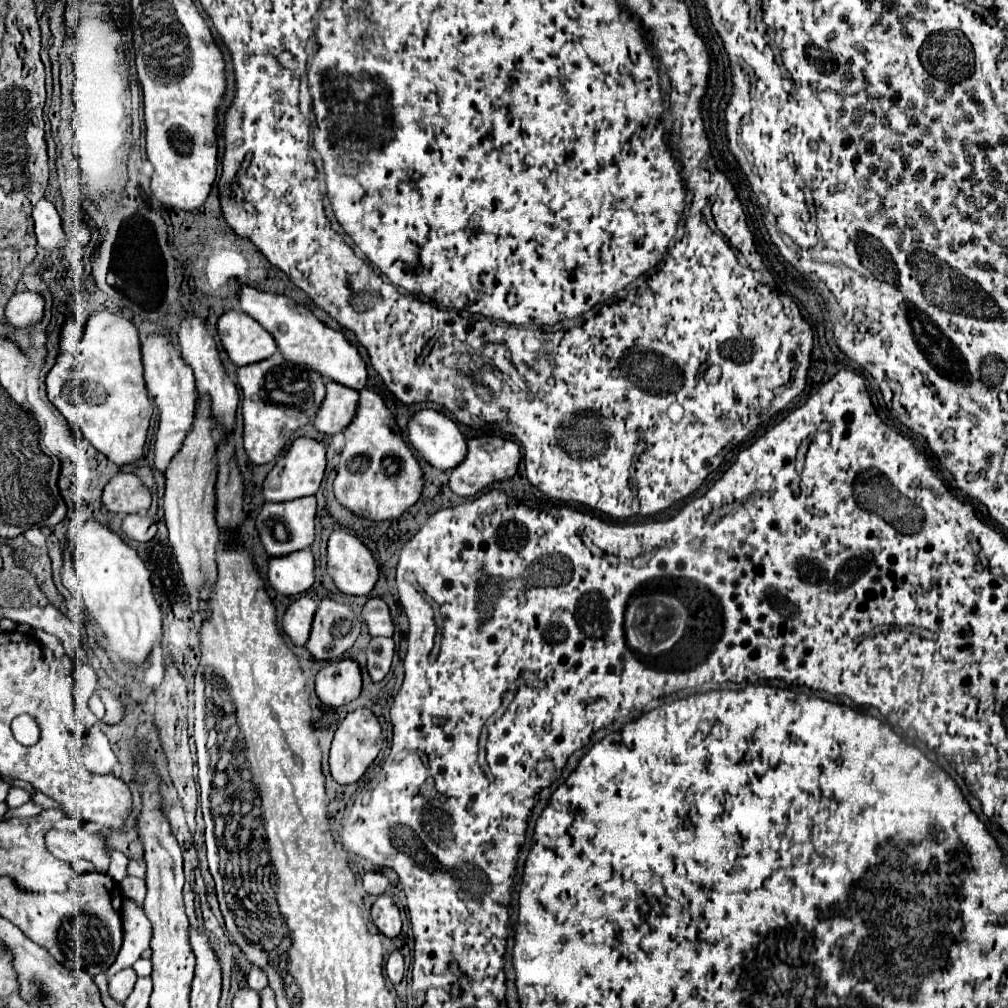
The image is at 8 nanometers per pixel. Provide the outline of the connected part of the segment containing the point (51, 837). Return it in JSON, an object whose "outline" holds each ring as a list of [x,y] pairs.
{"outline":[[[53,828],[51,832],[47,832],[47,848],[55,858],[63,862],[75,862],[77,858],[83,858],[89,860],[97,872],[107,872],[109,868],[105,838],[87,830],[79,834],[79,832],[59,832]]]}

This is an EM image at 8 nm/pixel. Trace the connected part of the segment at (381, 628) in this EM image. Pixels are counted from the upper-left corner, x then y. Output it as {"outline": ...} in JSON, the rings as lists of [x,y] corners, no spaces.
{"outline":[[[369,598],[363,606],[363,618],[371,636],[393,636],[393,620],[387,604],[381,598]]]}

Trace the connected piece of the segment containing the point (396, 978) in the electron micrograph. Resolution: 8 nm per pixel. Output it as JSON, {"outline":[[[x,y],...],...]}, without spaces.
{"outline":[[[395,950],[395,952],[389,956],[385,970],[387,970],[387,976],[389,976],[389,980],[391,980],[393,984],[399,984],[399,982],[401,982],[403,974],[405,974],[405,968],[403,968],[403,956],[401,956],[399,950]]]}

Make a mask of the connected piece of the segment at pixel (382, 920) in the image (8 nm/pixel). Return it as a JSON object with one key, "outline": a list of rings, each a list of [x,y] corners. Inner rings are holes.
{"outline":[[[379,896],[371,908],[371,918],[373,924],[379,928],[381,934],[385,934],[387,938],[395,938],[401,932],[401,916],[399,916],[399,908],[395,906],[395,902],[391,900],[391,896]]]}

